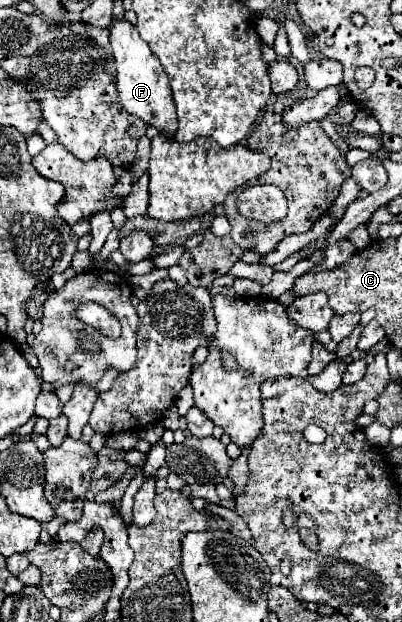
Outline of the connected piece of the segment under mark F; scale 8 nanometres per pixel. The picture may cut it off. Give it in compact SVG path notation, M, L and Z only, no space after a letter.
M113 20L109 26L111 32L111 48L115 56L117 66L117 96L123 108L131 114L141 118L145 124L155 126L161 134L167 138L175 136L175 104L171 98L169 78L159 62L159 58L151 52L151 48L141 40L135 26L131 26L127 20Z

